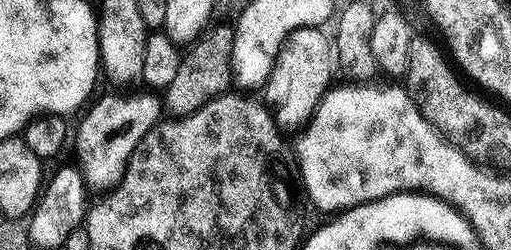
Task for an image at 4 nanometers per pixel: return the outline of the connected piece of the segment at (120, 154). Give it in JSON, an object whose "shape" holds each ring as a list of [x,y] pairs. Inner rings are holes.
{"shape":[[[109,92],[103,96],[99,102],[96,100],[89,103],[86,115],[78,122],[78,131],[72,134],[72,150],[74,146],[74,154],[78,172],[82,176],[83,183],[87,191],[109,192],[118,185],[118,181],[124,176],[128,160],[132,156],[132,152],[136,148],[136,144],[140,144],[140,140],[151,128],[157,126],[164,114],[164,102],[157,93],[142,92],[146,94],[132,94],[130,96],[122,92]]]}

